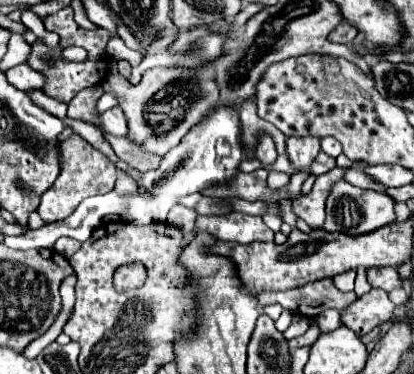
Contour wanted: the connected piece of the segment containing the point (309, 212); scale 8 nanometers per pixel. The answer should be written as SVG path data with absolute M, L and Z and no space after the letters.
M335 166L333 170L317 176L313 190L309 194L299 194L297 198L291 200L293 212L303 218L311 228L321 228L325 222L325 200L333 188L335 182L343 180L345 172L353 168L339 168Z

